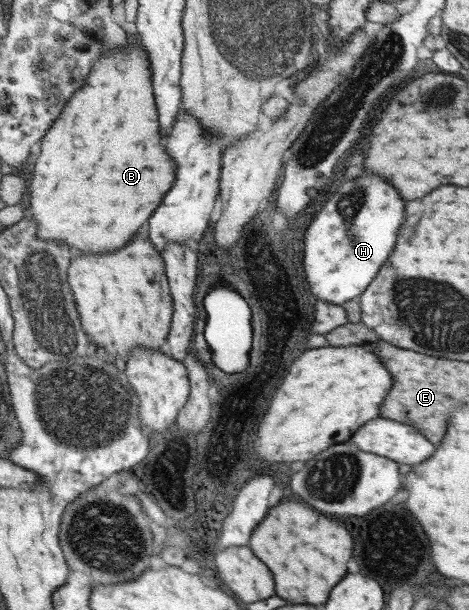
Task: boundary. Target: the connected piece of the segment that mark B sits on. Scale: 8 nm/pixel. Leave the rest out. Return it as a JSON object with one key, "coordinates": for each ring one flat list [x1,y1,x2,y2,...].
{"coordinates":[[127,44,114,48,111,52,104,54,101,59,93,63,91,72,86,76,83,86,69,97,65,108,61,109,60,115,51,123,47,132,41,139,39,144,39,156,33,162,33,172,29,178,29,184,26,189,29,190,29,212,31,218,36,224,36,236,41,240,59,240,59,242,67,244,71,251,82,252,83,254,105,254,106,252,115,252,123,248,134,236,137,230,147,222,148,216,157,208,161,202,163,195,169,190,172,185,175,173,174,162,170,156,163,150,161,146,161,136,159,136,160,128,156,106,154,103,152,86,151,86,151,70,149,69,149,59,146,57,146,52,140,48,140,44]]}

